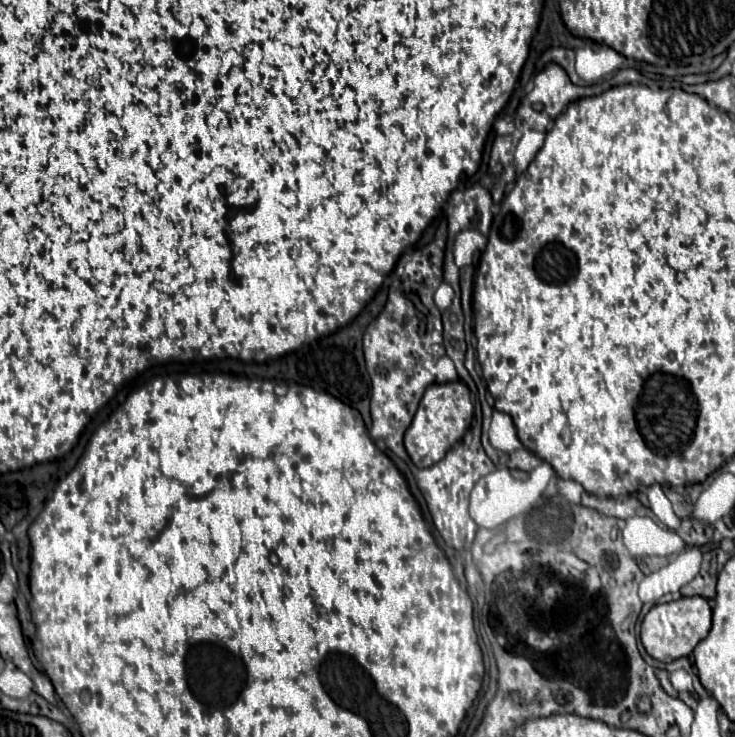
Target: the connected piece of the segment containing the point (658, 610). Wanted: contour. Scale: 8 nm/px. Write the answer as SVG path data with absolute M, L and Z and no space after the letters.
M681 597L663 605L655 605L641 623L641 643L645 651L663 663L671 663L679 657L689 657L699 641L707 637L711 629L711 607L703 597Z

